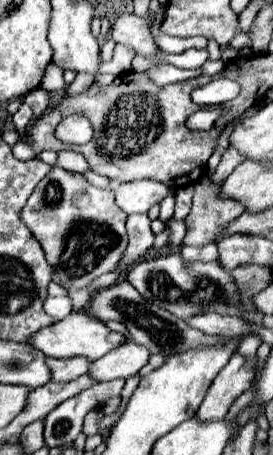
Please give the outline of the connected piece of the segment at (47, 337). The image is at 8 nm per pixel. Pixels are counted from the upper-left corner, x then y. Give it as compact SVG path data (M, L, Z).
M68 314L64 320L52 324L50 328L44 328L42 332L38 332L34 336L34 340L30 340L30 344L34 344L40 352L44 352L46 356L52 358L74 358L74 356L84 356L90 362L102 358L104 354L108 354L110 350L118 348L120 344L124 344L128 338L112 332L104 322L88 316L88 314Z

